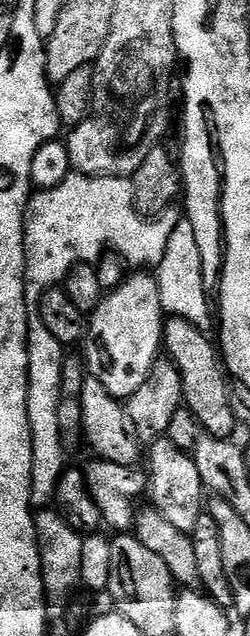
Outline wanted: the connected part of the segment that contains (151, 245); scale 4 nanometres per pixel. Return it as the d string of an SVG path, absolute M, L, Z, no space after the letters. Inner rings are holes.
M70 172L60 184L49 189L38 189L25 208L25 303L28 306L28 370L29 391L27 392L27 416L31 424L33 441L33 467L31 468L30 503L40 508L54 501L57 482L67 469L67 451L60 442L58 409L60 400L60 377L63 373L65 348L55 340L41 320L41 296L49 290L60 287L71 268L82 264L96 264L106 251L115 252L116 257L133 268L153 268L163 260L167 250L168 237L175 231L179 219L176 209L170 208L164 214L146 220L133 207L133 183L129 178L114 178L113 194L93 195L94 179L87 174Z

